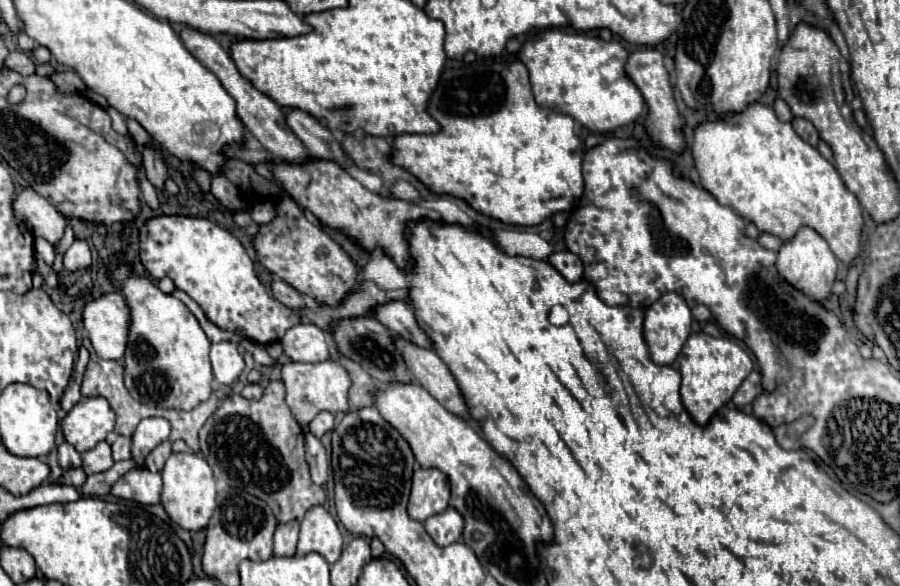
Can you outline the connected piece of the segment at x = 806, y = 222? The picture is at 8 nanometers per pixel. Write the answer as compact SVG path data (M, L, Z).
M751 103L743 113L727 115L723 121L709 121L695 129L695 141L691 147L695 169L699 171L701 185L715 195L721 205L731 205L745 221L757 225L759 231L771 233L781 241L791 241L801 227L815 229L831 247L835 257L845 265L851 265L861 251L863 235L863 211L853 193L843 185L837 169L807 141L803 141L791 127L781 123L769 105Z

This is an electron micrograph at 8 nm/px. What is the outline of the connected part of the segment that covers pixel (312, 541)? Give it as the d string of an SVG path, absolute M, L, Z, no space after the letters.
M311 507L303 521L297 543L297 555L305 557L307 553L319 553L329 565L341 557L343 539L335 519L323 507Z

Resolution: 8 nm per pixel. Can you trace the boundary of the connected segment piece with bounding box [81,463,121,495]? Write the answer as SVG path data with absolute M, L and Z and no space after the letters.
M115 463L111 469L103 471L103 473L95 473L89 475L85 485L81 487L81 491L85 495L107 495L111 491L111 485L121 477L121 463Z

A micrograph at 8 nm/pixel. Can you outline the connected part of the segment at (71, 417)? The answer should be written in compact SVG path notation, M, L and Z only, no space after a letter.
M103 397L81 399L61 421L65 441L75 447L77 453L93 449L107 439L107 433L115 429L115 415Z

